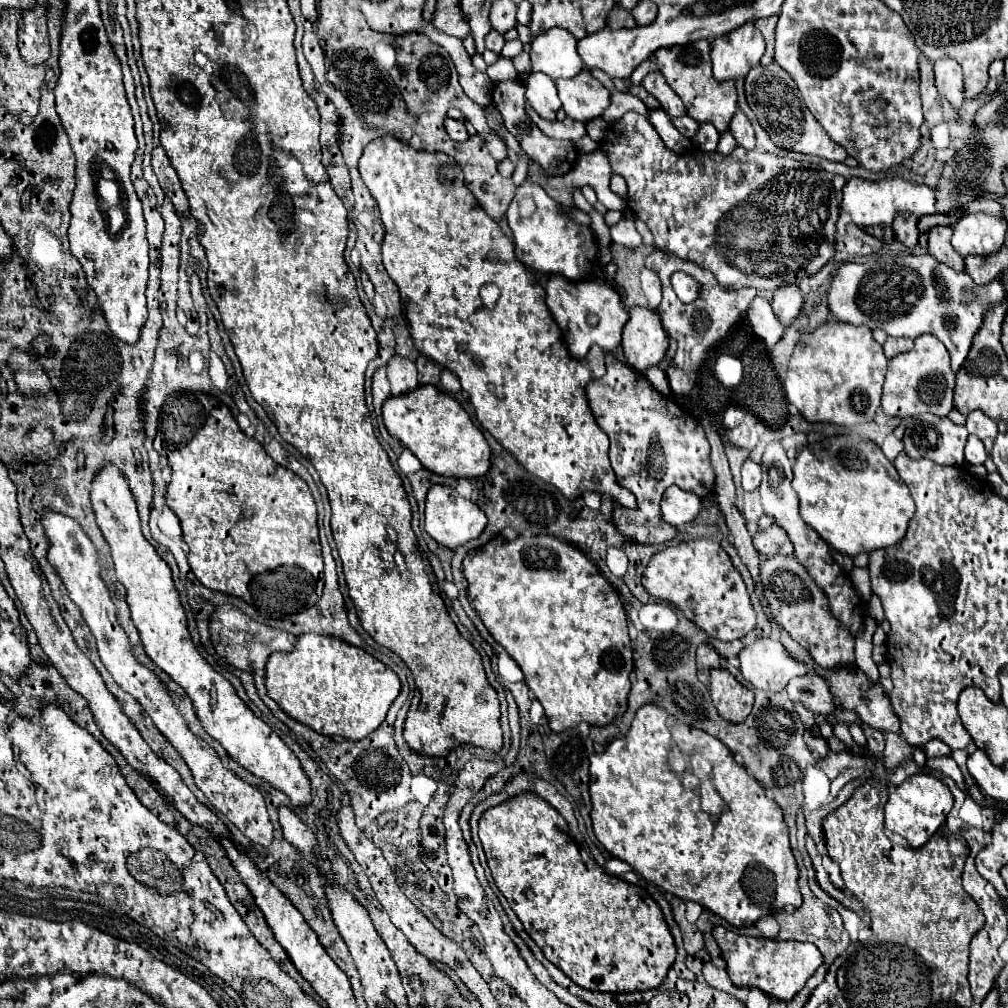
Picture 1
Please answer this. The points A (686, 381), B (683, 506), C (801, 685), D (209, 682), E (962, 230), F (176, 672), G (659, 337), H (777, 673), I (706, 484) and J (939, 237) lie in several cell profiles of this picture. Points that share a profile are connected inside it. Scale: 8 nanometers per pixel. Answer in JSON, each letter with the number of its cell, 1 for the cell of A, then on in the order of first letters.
{"A":1,"B":2,"C":3,"D":4,"E":5,"F":4,"G":6,"H":7,"I":8,"J":9}

